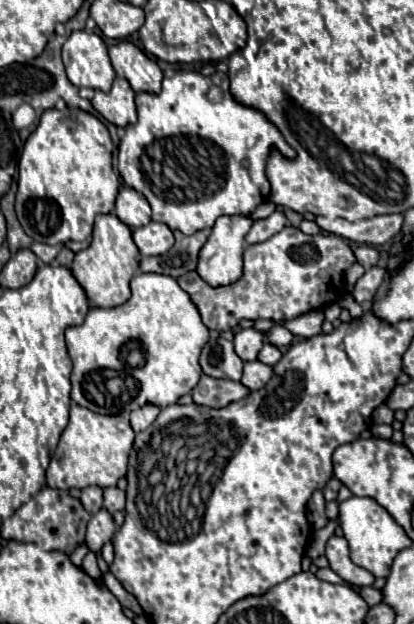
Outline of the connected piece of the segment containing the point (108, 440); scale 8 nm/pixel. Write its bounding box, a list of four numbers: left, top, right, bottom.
[47,403,133,489]

